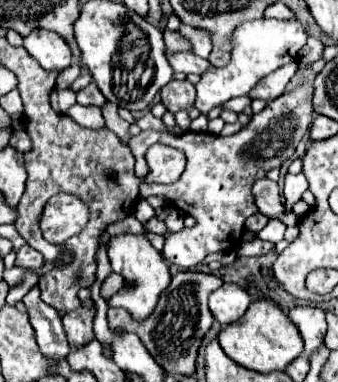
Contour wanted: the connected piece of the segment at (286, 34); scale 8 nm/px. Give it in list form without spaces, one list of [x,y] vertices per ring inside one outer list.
[[[261,17],[261,19],[241,23],[235,29],[235,43],[233,43],[229,65],[219,67],[219,69],[211,69],[195,85],[195,89],[197,89],[195,107],[203,115],[207,115],[213,107],[217,107],[223,101],[237,97],[237,95],[247,95],[263,77],[267,77],[269,73],[277,71],[283,65],[297,61],[299,51],[305,43],[307,43],[307,33],[297,19],[281,21],[281,19]]]

